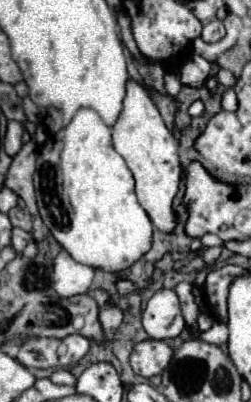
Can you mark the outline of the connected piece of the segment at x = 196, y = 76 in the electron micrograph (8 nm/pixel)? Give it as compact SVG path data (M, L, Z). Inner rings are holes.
M194 54L182 64L182 68L180 68L180 82L182 82L182 86L202 88L206 78L208 78L208 74L210 74L210 62L204 60L202 56Z

